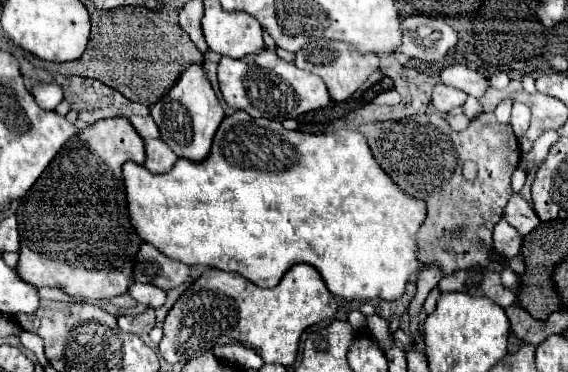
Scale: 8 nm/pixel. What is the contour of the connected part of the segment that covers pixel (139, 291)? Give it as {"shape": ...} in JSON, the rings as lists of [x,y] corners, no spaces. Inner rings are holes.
{"shape":[[[132,284],[128,288],[128,294],[136,302],[140,302],[140,304],[144,304],[148,308],[160,308],[166,302],[166,292],[156,288],[156,286],[152,286],[152,284],[146,284],[146,286],[144,284]]]}

